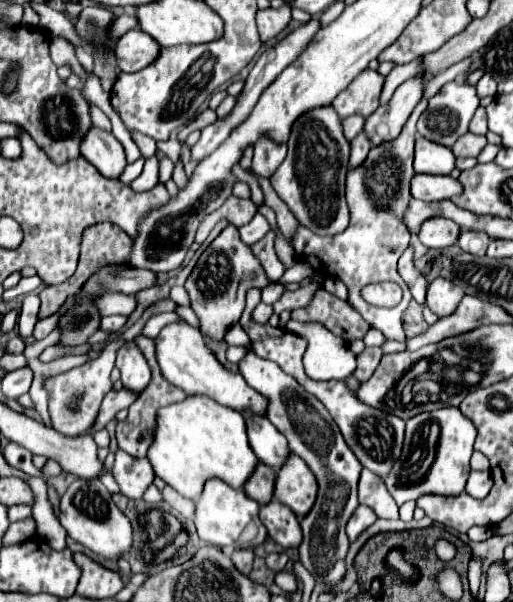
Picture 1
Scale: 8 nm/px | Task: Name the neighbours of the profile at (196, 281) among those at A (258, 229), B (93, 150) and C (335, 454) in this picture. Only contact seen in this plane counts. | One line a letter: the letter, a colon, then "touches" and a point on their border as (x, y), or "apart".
A: touches (241, 238)
B: apart
C: touches (228, 329)

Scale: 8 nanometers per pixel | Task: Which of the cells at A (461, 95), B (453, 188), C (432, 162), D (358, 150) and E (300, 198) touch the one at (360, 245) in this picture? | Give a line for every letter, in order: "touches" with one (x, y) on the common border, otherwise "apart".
A: touches (428, 103)
B: touches (408, 185)
C: touches (413, 154)
D: touches (363, 162)
E: touches (348, 214)

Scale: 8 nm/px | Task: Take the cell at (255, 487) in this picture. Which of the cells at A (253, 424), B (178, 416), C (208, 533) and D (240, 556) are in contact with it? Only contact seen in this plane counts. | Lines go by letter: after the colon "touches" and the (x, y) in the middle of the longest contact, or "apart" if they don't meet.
A: touches (267, 465)
B: touches (249, 474)
C: touches (250, 497)
D: apart

